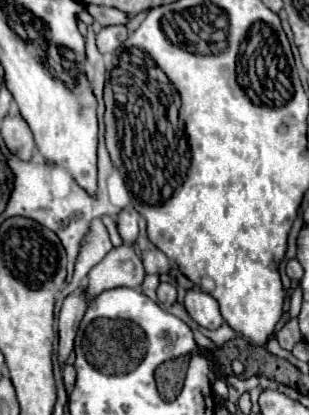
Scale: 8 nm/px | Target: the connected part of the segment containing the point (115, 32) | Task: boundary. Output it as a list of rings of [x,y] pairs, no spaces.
[[[108,25],[102,27],[102,31],[96,35],[96,43],[102,53],[110,53],[116,51],[126,41],[126,37],[128,37],[126,25]]]

